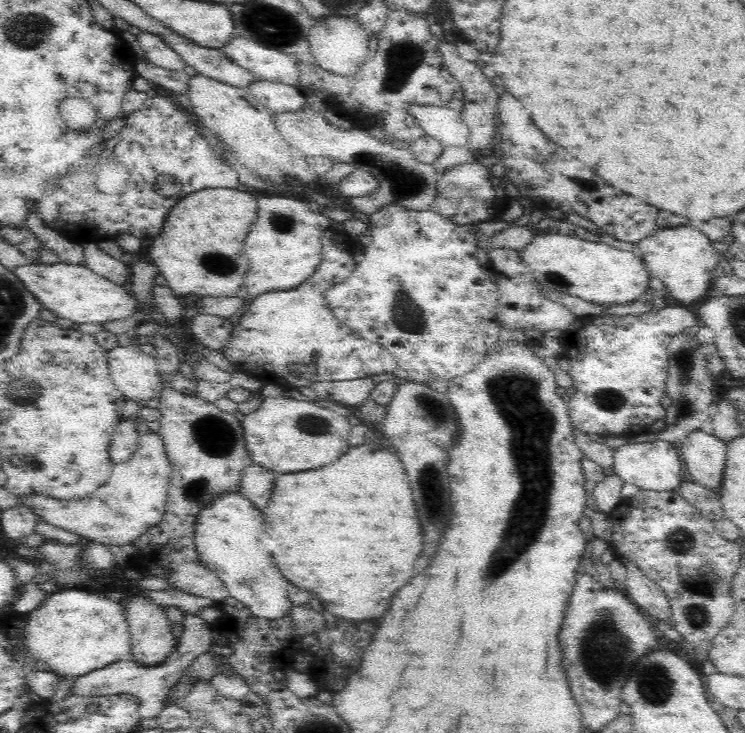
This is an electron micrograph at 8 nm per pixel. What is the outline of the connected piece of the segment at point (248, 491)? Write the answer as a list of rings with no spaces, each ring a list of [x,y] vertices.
[[[252,464],[252,466],[248,466],[248,470],[243,470],[239,484],[240,492],[250,502],[254,502],[260,510],[263,510],[270,500],[274,480],[276,480],[276,476],[270,470],[266,470],[258,464]]]

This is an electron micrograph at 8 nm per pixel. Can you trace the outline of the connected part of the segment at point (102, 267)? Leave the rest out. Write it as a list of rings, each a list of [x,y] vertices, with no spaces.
[[[82,238],[85,266],[92,272],[104,276],[118,286],[129,284],[131,270],[129,255],[116,251],[108,243],[87,241]]]

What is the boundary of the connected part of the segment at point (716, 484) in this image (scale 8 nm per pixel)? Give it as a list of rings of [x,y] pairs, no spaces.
[[[705,427],[687,434],[677,446],[686,478],[718,492],[727,463],[727,441]]]

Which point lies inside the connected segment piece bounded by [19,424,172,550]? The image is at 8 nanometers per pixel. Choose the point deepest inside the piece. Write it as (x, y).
(134, 499)

